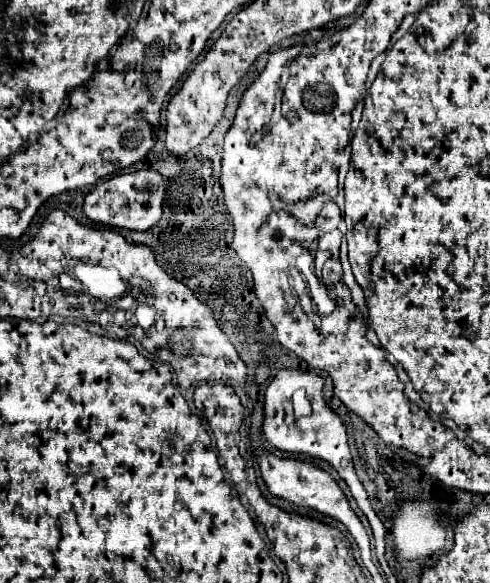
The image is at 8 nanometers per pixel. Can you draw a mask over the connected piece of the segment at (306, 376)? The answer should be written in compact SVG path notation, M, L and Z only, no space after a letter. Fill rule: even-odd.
M279 370L277 376L271 380L271 384L265 390L263 412L265 412L263 414L263 436L265 436L265 440L271 446L275 446L277 450L291 452L291 454L305 454L305 456L329 462L337 470L337 474L347 482L347 486L349 486L349 490L353 494L357 506L367 516L373 532L383 532L383 530L377 530L377 528L381 528L381 522L379 522L377 514L371 508L371 502L369 502L369 498L365 494L363 484L359 482L359 478L355 474L355 468L353 468L353 462L351 462L351 454L349 454L349 446L347 446L345 424L343 424L343 420L337 414L333 414L329 410L329 406L323 400L323 378L313 374L313 372ZM297 388L305 388L307 398L309 398L309 402L313 406L313 414L307 416L307 418L299 418L299 420L293 418L293 406L291 406L291 394Z

